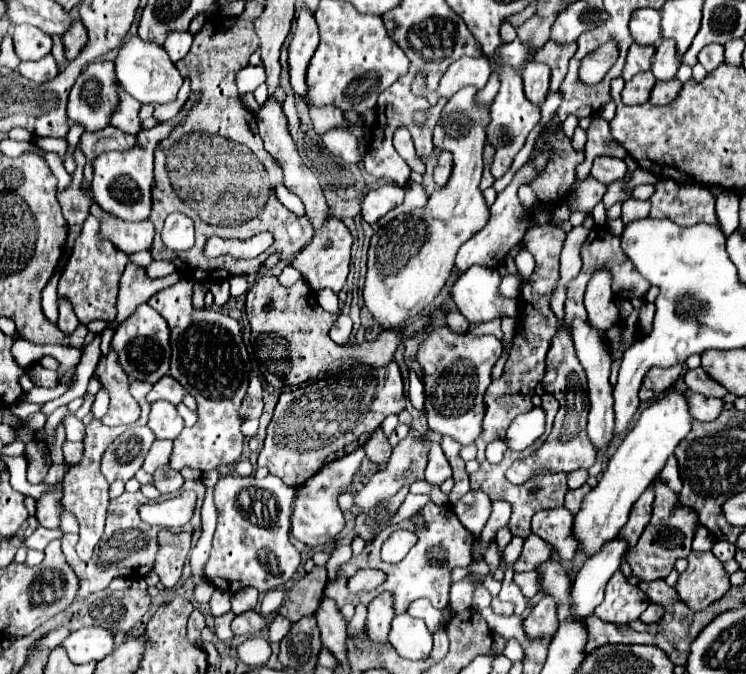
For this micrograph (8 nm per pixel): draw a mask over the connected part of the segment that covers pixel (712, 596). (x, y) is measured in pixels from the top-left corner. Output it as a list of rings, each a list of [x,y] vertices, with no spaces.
[[[692,550],[688,554],[688,568],[678,576],[674,590],[680,602],[698,612],[722,598],[730,586],[730,574],[712,552]]]

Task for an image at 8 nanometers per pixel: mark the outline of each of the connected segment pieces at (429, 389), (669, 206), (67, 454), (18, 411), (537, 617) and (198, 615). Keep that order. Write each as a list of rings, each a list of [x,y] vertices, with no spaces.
[[[448,326],[434,328],[426,334],[418,348],[426,388],[426,416],[432,432],[450,436],[462,446],[474,444],[482,432],[484,392],[490,386],[490,372],[502,354],[502,342],[496,336],[474,338],[470,334],[454,334]]]
[[[658,180],[654,184],[650,202],[656,202],[656,216],[678,222],[680,226],[692,226],[698,222],[720,226],[714,202],[716,196],[702,186],[684,186],[672,180]]]
[[[65,441],[62,445],[64,460],[70,466],[80,462],[83,457],[84,445],[82,442]]]
[[[18,402],[12,406],[12,412],[18,416],[18,418],[26,418],[28,414],[32,412],[40,412],[42,410],[42,404],[32,404],[32,402]]]
[[[546,594],[530,612],[530,616],[524,620],[524,630],[528,638],[542,638],[542,636],[552,636],[558,626],[558,616],[556,616],[556,606],[554,598]]]
[[[194,609],[187,622],[187,634],[189,640],[198,647],[201,647],[202,642],[201,631],[206,627],[204,615],[198,610]]]

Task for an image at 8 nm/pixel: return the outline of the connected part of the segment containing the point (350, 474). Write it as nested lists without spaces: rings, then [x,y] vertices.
[[[358,448],[352,454],[346,454],[346,458],[330,462],[330,466],[324,466],[322,470],[318,470],[318,474],[314,474],[302,486],[296,488],[296,498],[292,506],[292,534],[296,540],[304,542],[308,548],[316,548],[334,540],[340,534],[340,530],[344,528],[344,516],[338,506],[338,496],[354,488],[354,480],[360,472],[362,460],[364,450]]]

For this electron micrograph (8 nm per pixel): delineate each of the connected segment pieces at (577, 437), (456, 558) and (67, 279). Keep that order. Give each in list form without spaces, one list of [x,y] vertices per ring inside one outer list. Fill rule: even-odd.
[[[560,330],[552,340],[552,346],[546,356],[546,374],[542,378],[542,388],[552,394],[560,402],[560,410],[556,414],[554,426],[546,442],[528,458],[516,460],[508,470],[506,478],[512,484],[524,484],[534,472],[552,470],[552,472],[572,472],[578,468],[590,468],[596,462],[596,452],[586,436],[586,416],[588,416],[588,386],[586,386],[586,372],[578,362],[570,332]]]
[[[428,502],[420,512],[424,514],[428,528],[426,530],[414,530],[414,534],[418,536],[418,542],[410,548],[410,552],[406,554],[404,560],[400,560],[396,564],[384,562],[380,558],[380,546],[384,544],[384,540],[386,540],[386,536],[390,532],[394,532],[394,530],[412,530],[410,520],[404,520],[404,522],[400,522],[396,526],[386,528],[382,534],[378,534],[374,538],[374,542],[370,546],[364,548],[364,552],[360,556],[352,556],[350,562],[342,566],[340,578],[334,584],[328,584],[326,590],[324,590],[324,594],[330,596],[330,598],[334,598],[336,604],[338,604],[338,608],[342,608],[348,602],[352,602],[352,604],[360,604],[360,602],[368,604],[380,592],[390,590],[394,594],[394,598],[396,598],[394,600],[394,610],[398,610],[396,614],[406,612],[408,606],[410,606],[410,602],[418,600],[418,598],[428,598],[434,604],[434,608],[442,610],[448,604],[448,592],[450,592],[450,572],[448,570],[454,568],[454,566],[464,566],[466,568],[470,564],[470,540],[474,540],[474,534],[470,534],[470,530],[466,530],[462,526],[462,522],[456,518],[456,514],[450,510],[448,504],[446,506],[436,506],[434,502]],[[360,568],[378,568],[378,570],[382,570],[386,574],[386,582],[380,584],[372,592],[352,594],[348,590],[348,586],[346,586],[346,580],[350,576],[354,576]]]
[[[88,216],[82,232],[76,238],[68,264],[60,274],[58,295],[70,300],[78,320],[82,322],[90,322],[96,318],[114,320],[118,284],[126,262],[128,262],[128,256],[118,248],[110,246],[110,242],[98,242],[98,220],[94,216]]]

